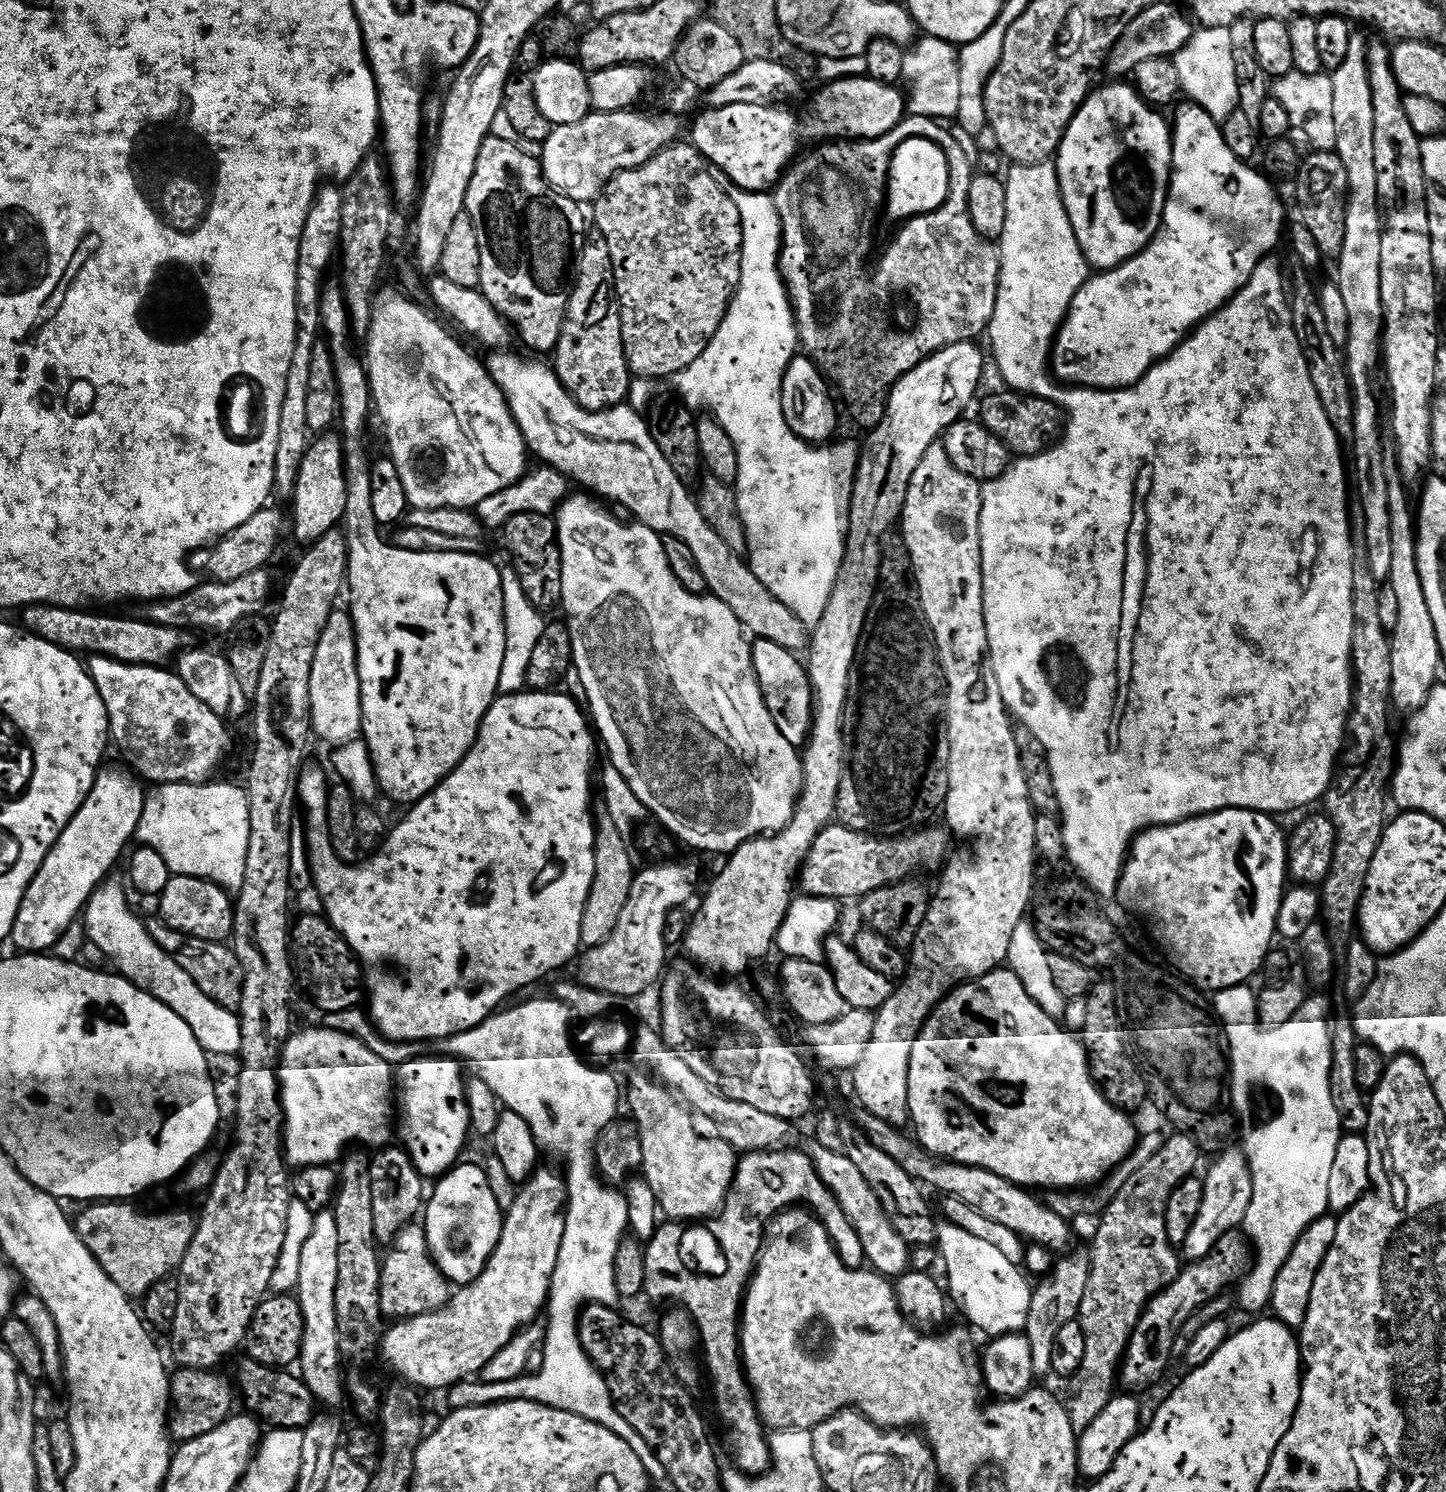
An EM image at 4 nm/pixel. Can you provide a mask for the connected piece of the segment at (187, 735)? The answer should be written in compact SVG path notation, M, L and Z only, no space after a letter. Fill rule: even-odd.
M88 656L88 673L92 675L94 686L102 694L102 702L108 715L108 731L113 745L124 751L123 759L133 772L153 785L161 784L203 784L211 781L220 768L220 763L228 756L232 736L228 733L225 717L220 716L206 702L198 702L194 694L177 676L175 671L161 666L151 668L145 664L123 664L114 658Z

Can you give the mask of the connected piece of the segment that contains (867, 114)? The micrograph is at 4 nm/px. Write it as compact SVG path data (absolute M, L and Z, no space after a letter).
M866 76L833 80L812 100L812 109L804 120L804 136L808 140L859 142L876 139L898 126L906 115L906 96L895 84L883 84Z

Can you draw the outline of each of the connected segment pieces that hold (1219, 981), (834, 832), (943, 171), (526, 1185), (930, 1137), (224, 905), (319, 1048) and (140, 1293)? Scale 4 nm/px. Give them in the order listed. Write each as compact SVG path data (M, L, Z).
M1223 808L1217 812L1207 812L1204 816L1180 820L1177 824L1162 824L1145 828L1132 841L1128 858L1124 861L1124 871L1120 874L1118 900L1121 900L1130 911L1137 912L1140 916L1145 916L1152 923L1153 934L1176 955L1177 966L1175 965L1175 967L1189 981L1195 982L1197 985L1205 986L1204 984L1209 984L1212 990L1219 990L1230 986L1238 986L1239 984L1248 984L1251 981L1251 976L1256 971L1259 973L1263 969L1264 960L1273 947L1272 939L1277 939L1276 923L1278 922L1278 914L1284 901L1284 893L1290 877L1288 875L1286 832L1283 832L1272 820L1275 819L1266 812L1255 812L1249 808Z
M833 822L821 830L818 838L814 838L814 846L810 846L804 859L804 865L800 868L798 884L799 887L804 887L801 889L805 896L822 896L827 900L837 902L852 899L855 901L857 898L869 896L874 890L885 888L888 884L897 884L915 877L917 875L915 872L919 868L937 867L936 869L939 869L949 859L948 847L952 842L954 842L953 837L948 828L944 826L924 828L921 832L912 830L897 838L895 836L869 836L866 832L855 832L845 824Z
M915 136L893 154L892 164L886 173L888 216L892 220L907 222L915 216L925 216L938 210L946 202L950 190L950 166L943 150L925 136Z
M537 1167L529 1180L519 1185L514 1206L504 1212L504 1225L498 1246L486 1262L482 1274L474 1282L453 1291L451 1300L437 1312L409 1316L387 1329L382 1337L384 1360L418 1390L441 1388L447 1390L465 1378L480 1374L488 1362L511 1339L537 1319L548 1303L552 1275L558 1266L558 1250L562 1250L562 1234L566 1234L568 1213L568 1182L563 1171Z
M1010 970L987 972L974 980L957 983L952 991L940 1001L940 1005L932 1011L924 1028L914 1042L914 1050L910 1058L910 1078L908 1079L908 1111L911 1123L917 1124L915 1135L924 1149L937 1158L955 1160L957 1164L970 1164L990 1170L1010 1182L1029 1190L1084 1190L1095 1186L1115 1170L1130 1155L1138 1139L1138 1131L1132 1125L1127 1111L1115 1108L1102 1094L1096 1085L1096 1079L1088 1065L1088 1052L1084 1048L1083 1039L1075 1031L1062 1026L1061 1021L1046 1014L1040 1000L1030 998L1026 986Z
M172 876L170 882L166 882L166 890L160 892L158 903L159 919L170 926L170 930L178 930L190 938L202 938L202 942L228 944L231 941L236 906L229 889L197 876Z
M323 1026L293 1031L284 1043L278 1071L284 1106L284 1151L287 1163L293 1169L315 1164L335 1165L353 1146L380 1150L393 1143L394 1068L378 1058L378 1054L359 1037Z
M109 1200L107 1202L92 1202L80 1217L75 1217L74 1223L78 1238L86 1242L86 1250L98 1258L98 1266L114 1278L114 1283L124 1291L127 1296L142 1298L154 1286L162 1280L169 1279L179 1269L182 1258L186 1258L186 1250L190 1250L190 1242L196 1233L198 1223L195 1215L183 1212L180 1208L172 1208L169 1212L147 1212L139 1208L136 1202L121 1202Z

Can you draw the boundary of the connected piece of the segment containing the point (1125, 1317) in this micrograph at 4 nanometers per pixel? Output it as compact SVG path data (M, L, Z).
M1172 1135L1167 1137L1158 1154L1126 1182L1126 1186L1122 1187L1098 1220L1100 1229L1092 1240L1092 1248L1090 1247L1090 1282L1086 1282L1086 1295L1082 1298L1078 1317L1082 1334L1086 1334L1086 1351L1082 1357L1082 1366L1078 1366L1078 1370L1070 1378L1069 1384L1072 1385L1068 1388L1068 1396L1066 1395L1068 1413L1077 1434L1085 1432L1090 1422L1094 1422L1094 1418L1098 1418L1098 1414L1102 1414L1102 1410L1106 1410L1106 1406L1112 1401L1118 1388L1124 1353L1128 1351L1128 1343L1134 1326L1138 1326L1138 1318L1144 1313L1146 1305L1166 1286L1170 1286L1174 1278L1178 1278L1182 1267L1181 1253L1177 1245L1170 1242L1170 1234L1166 1234L1166 1202L1170 1202L1170 1194L1178 1190L1181 1182L1197 1171L1202 1149L1190 1135Z

